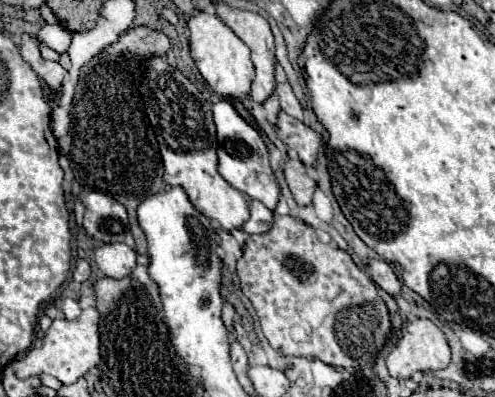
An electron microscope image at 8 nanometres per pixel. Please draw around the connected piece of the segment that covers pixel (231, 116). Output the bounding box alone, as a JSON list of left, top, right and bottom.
[213,98,279,210]

